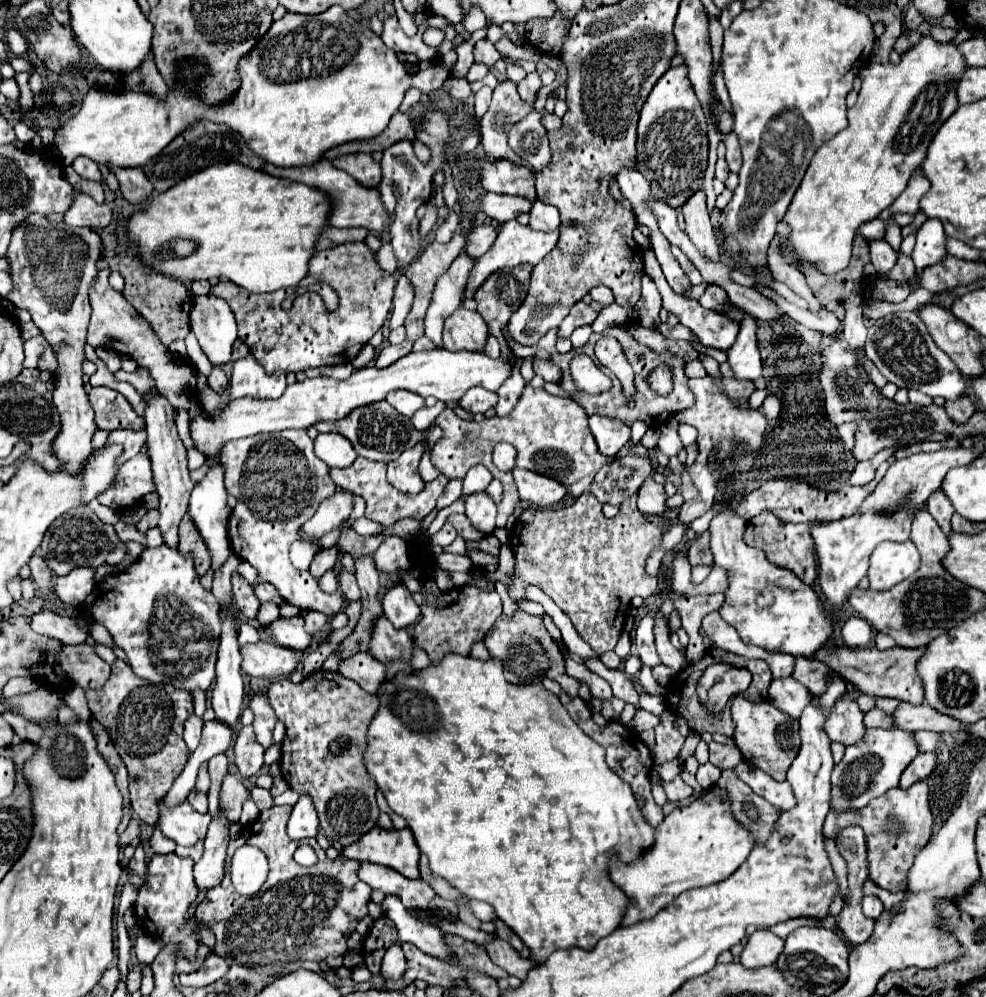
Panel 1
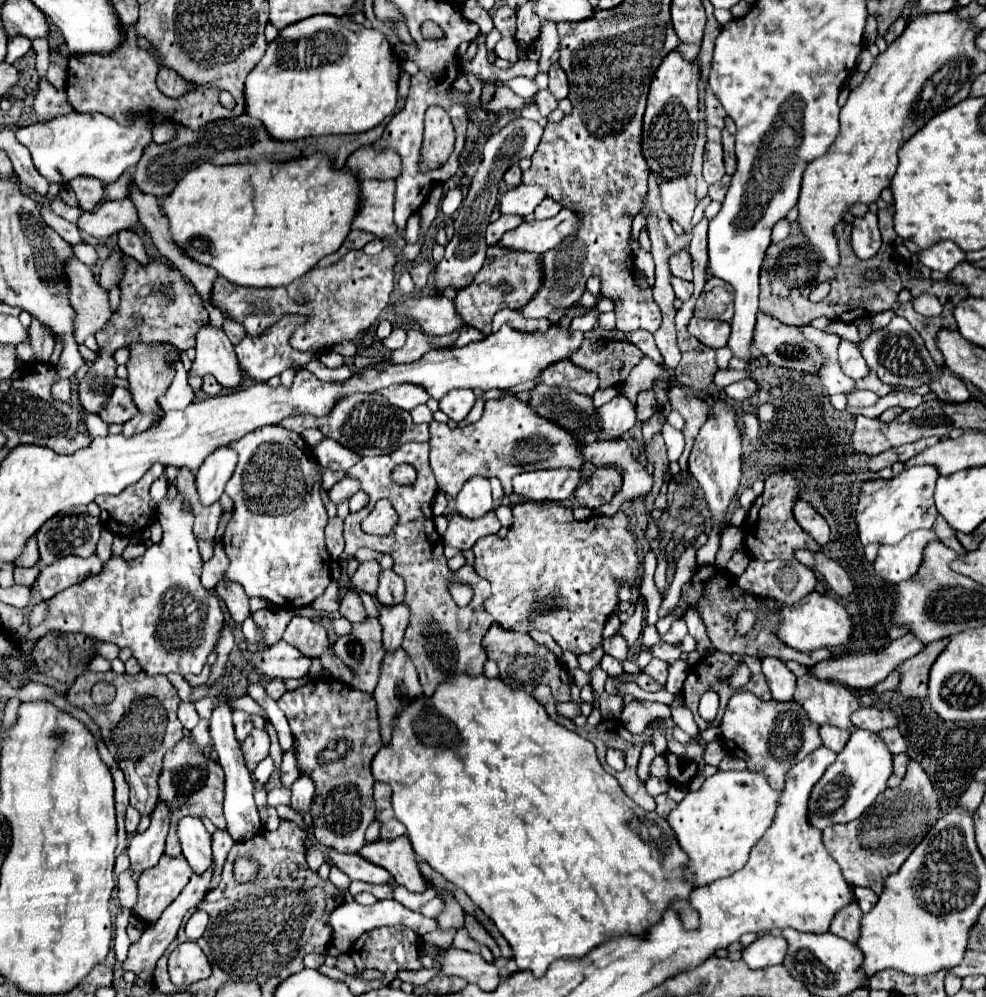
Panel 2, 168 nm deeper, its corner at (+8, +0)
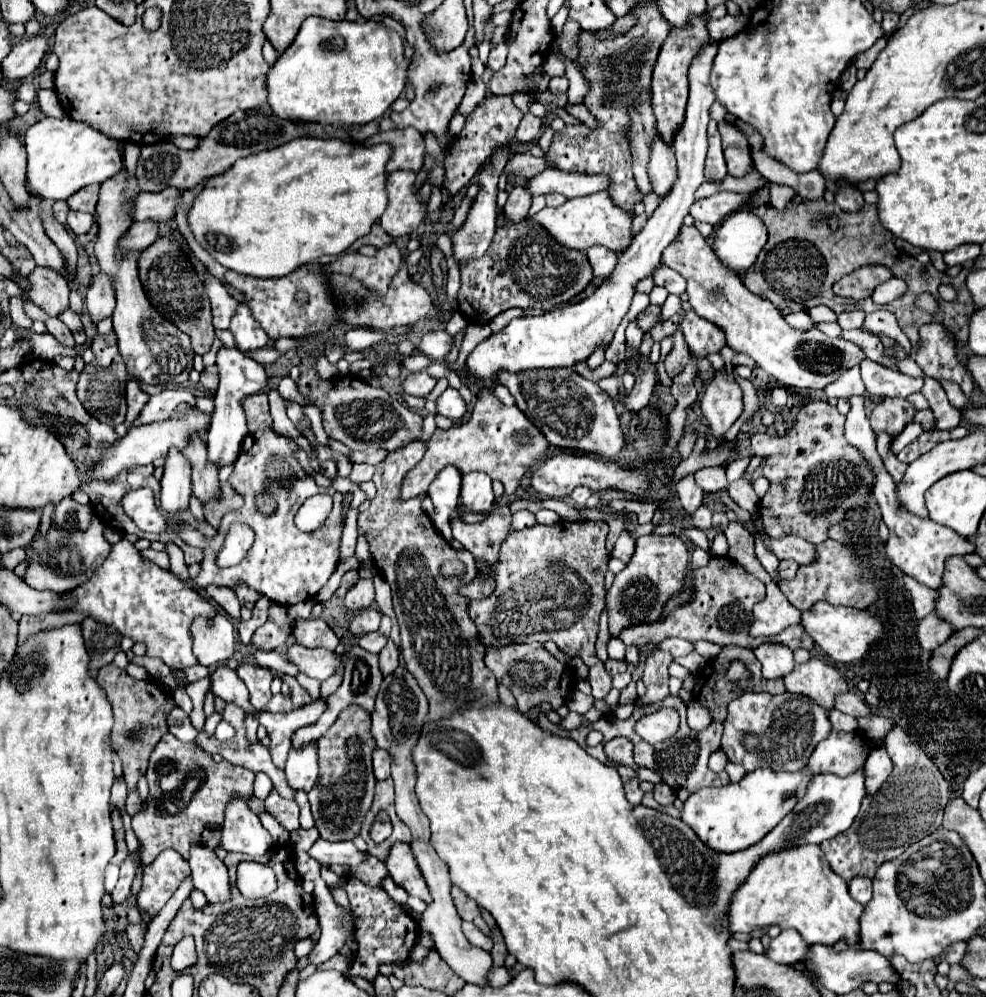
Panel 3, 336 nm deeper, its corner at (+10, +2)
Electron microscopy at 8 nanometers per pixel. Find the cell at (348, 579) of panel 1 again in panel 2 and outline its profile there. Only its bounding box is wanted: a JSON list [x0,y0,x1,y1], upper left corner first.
[339,591,367,623]

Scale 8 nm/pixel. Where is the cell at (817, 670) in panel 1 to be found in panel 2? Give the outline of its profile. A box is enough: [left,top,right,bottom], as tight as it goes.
[809,633,925,689]

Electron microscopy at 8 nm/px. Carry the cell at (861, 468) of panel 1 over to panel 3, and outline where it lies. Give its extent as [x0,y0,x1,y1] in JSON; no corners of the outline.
[899,425,969,463]

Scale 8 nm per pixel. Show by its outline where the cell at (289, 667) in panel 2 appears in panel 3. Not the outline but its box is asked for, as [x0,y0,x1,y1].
[287,645,341,681]

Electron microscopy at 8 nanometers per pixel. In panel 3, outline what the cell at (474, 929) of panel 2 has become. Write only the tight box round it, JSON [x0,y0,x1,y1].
[453,887,491,935]

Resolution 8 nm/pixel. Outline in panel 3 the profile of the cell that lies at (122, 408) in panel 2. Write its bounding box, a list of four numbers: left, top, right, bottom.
[125,381,149,425]

